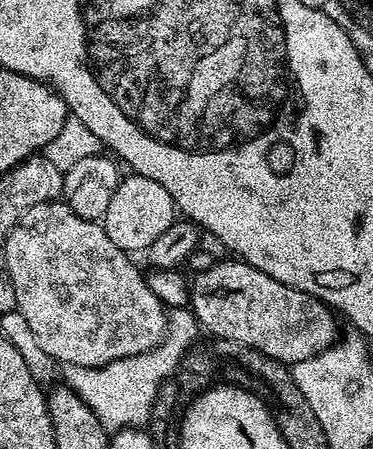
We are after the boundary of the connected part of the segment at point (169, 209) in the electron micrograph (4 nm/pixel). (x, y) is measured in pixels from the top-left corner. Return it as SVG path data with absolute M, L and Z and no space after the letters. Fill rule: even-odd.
M129 173L121 177L118 188L114 192L114 197L110 200L110 208L106 208L102 219L104 231L122 248L125 252L132 250L147 251L150 244L154 244L154 239L162 236L166 228L170 228L172 222L177 221L178 211L170 192L162 188L154 180L150 180L141 174Z

